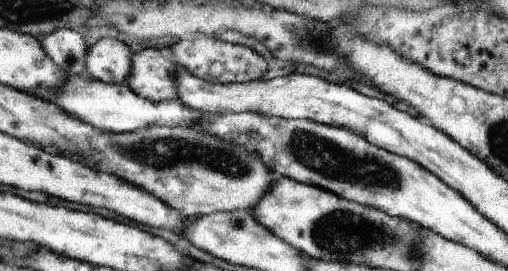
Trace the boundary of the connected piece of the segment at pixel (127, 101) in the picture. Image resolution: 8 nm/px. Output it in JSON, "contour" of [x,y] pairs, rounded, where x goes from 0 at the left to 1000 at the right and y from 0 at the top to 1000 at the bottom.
{"contour":[[[167,269],[134,277],[130,310],[114,325],[114,347],[106,362],[87,362],[91,376],[110,384],[122,413],[132,413],[138,428],[165,446],[197,487],[219,487],[236,494],[280,476],[291,465],[331,469],[346,465],[386,465],[398,417],[376,406],[350,365],[346,373],[325,373],[299,380],[276,351],[268,351],[248,306],[217,310],[189,292],[181,292]]]}

